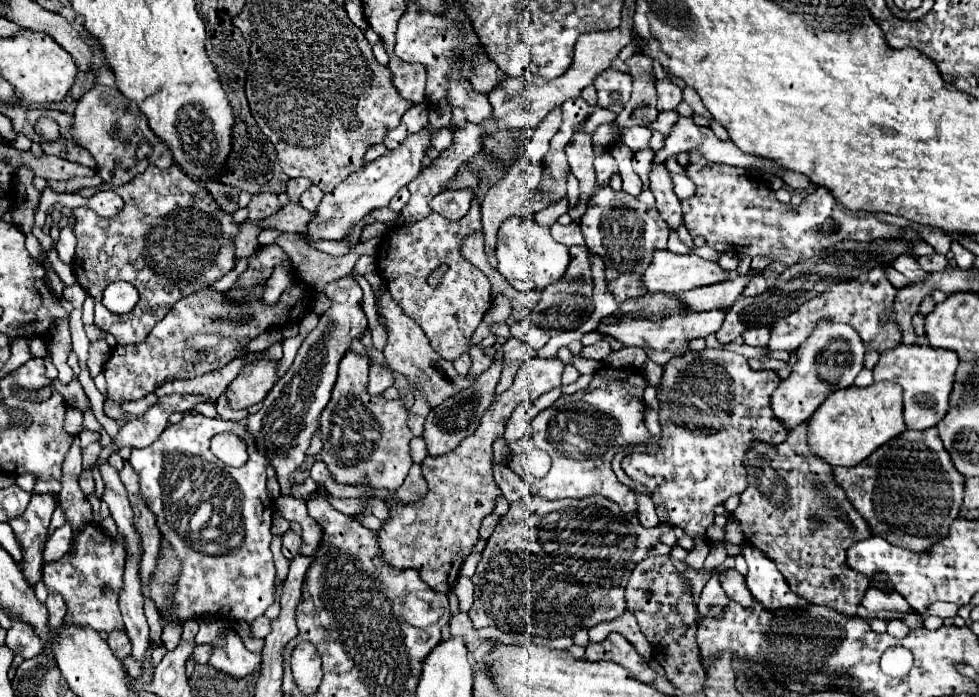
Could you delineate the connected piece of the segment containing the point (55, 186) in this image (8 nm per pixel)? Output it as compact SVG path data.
M93 176L93 178L73 178L68 181L51 181L49 186L56 192L63 192L68 194L75 193L75 190L83 188L83 186L99 186L101 178Z

